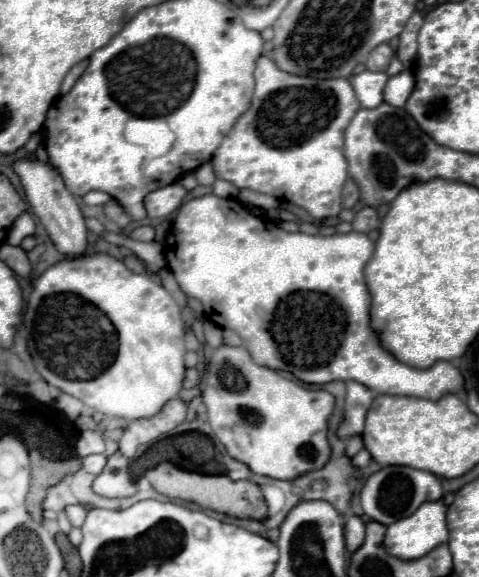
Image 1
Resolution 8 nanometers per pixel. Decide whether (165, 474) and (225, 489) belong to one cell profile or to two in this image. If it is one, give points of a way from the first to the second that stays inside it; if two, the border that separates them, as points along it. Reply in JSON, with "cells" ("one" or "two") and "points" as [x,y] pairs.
{"cells":"one","points":[[193,490]]}

